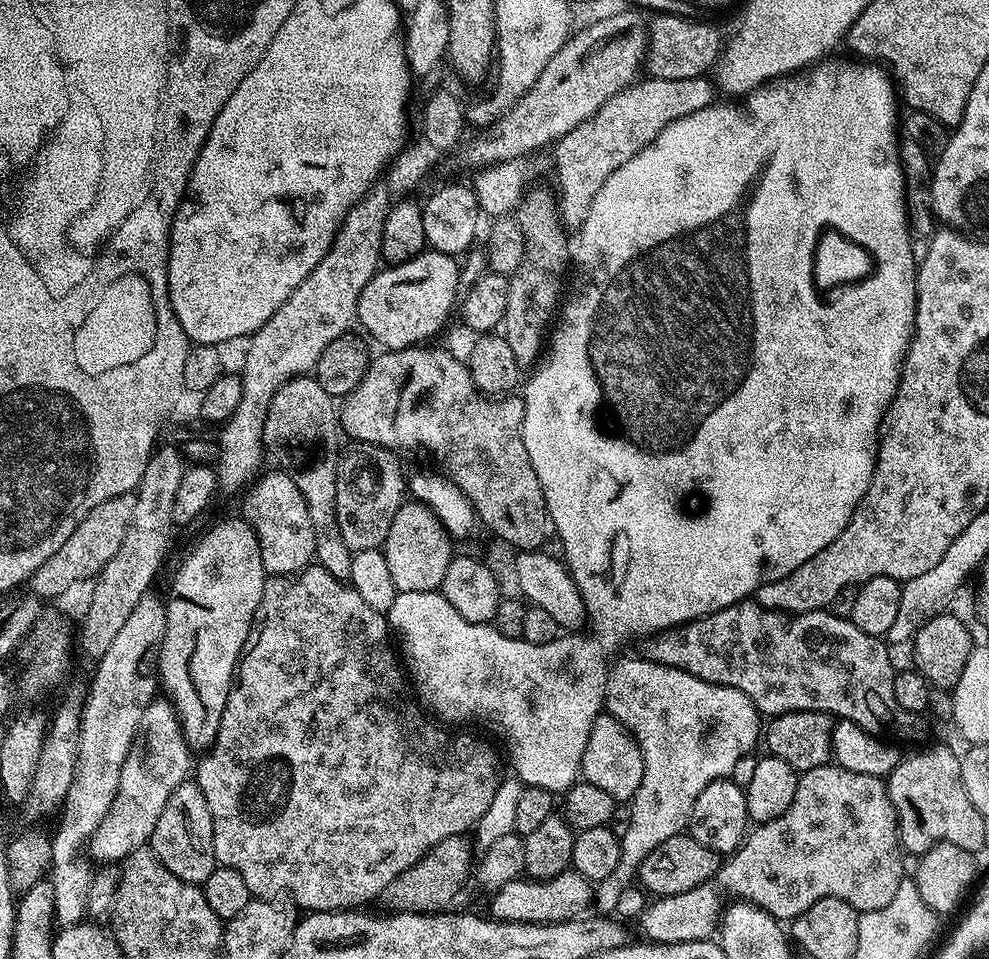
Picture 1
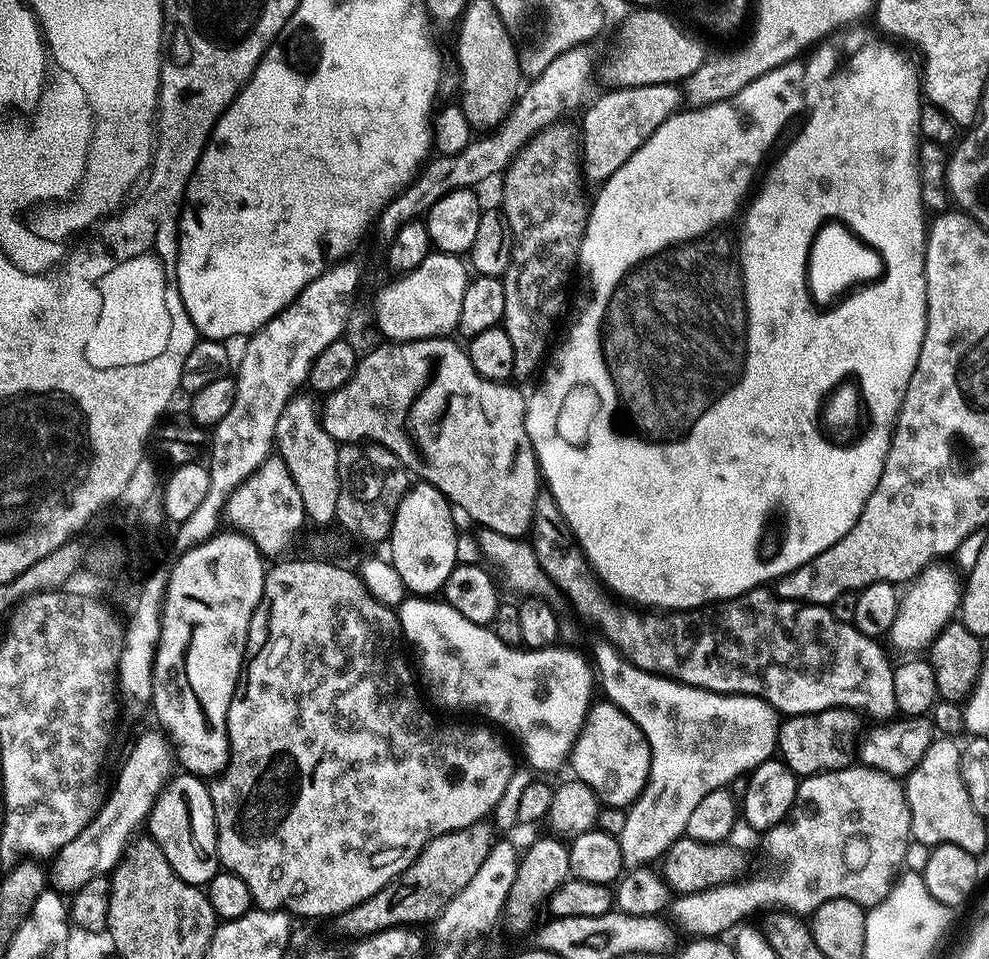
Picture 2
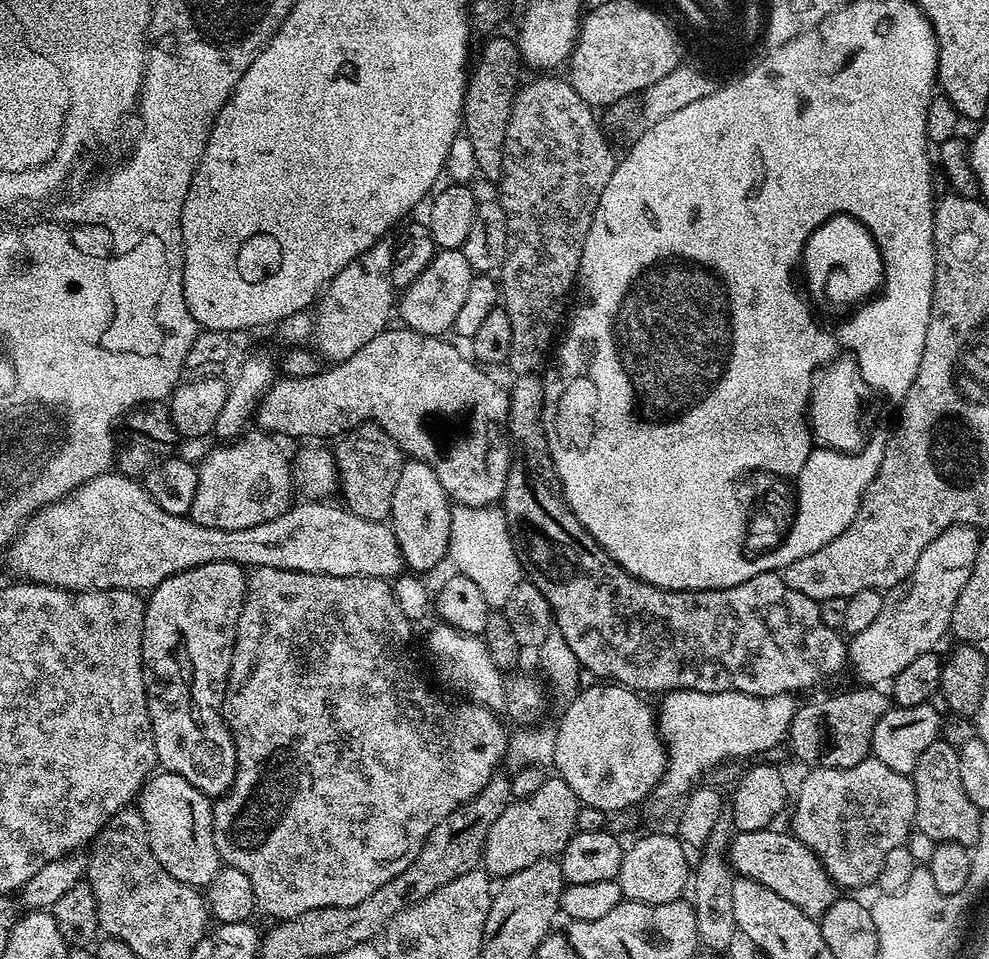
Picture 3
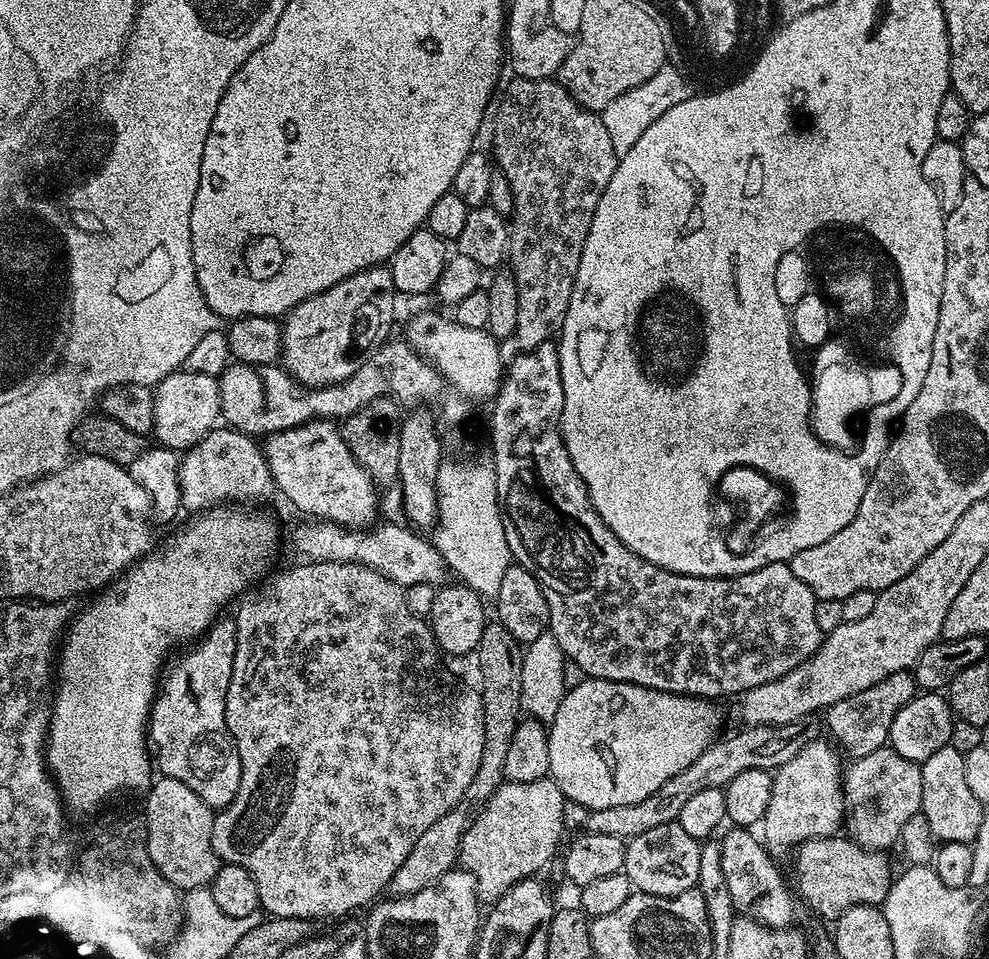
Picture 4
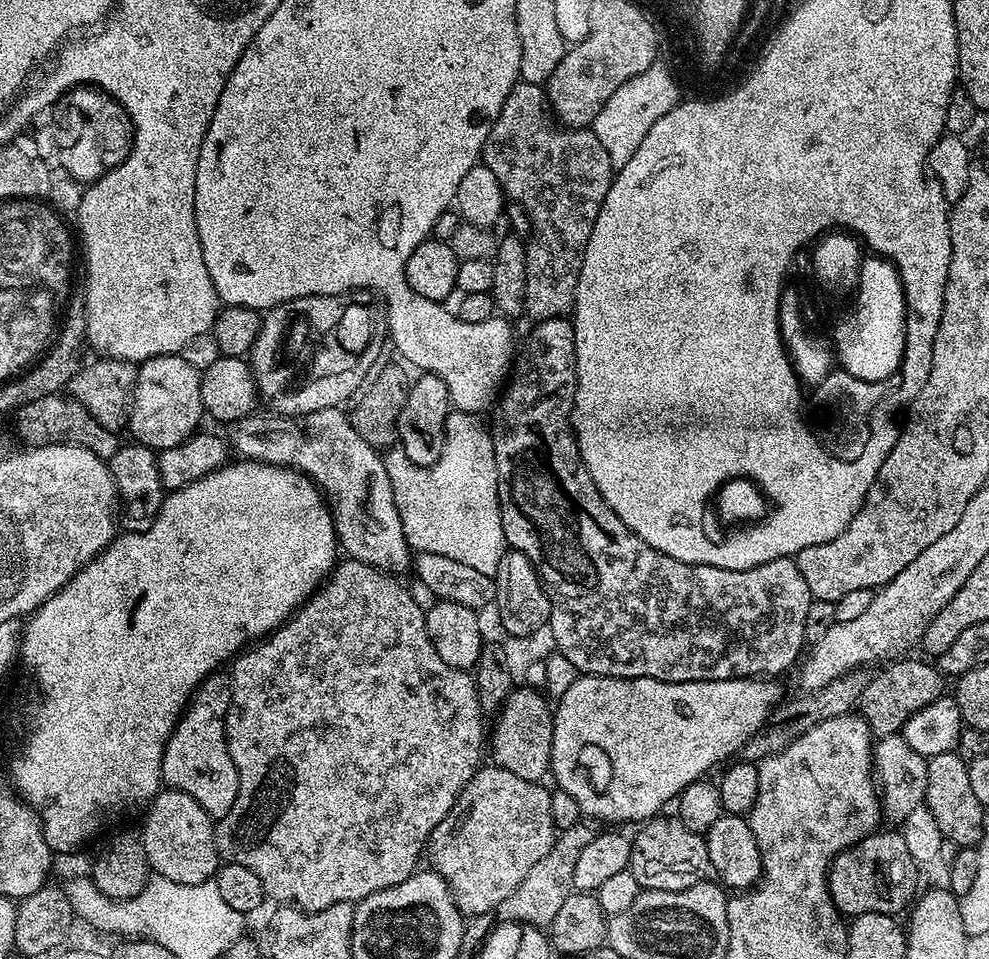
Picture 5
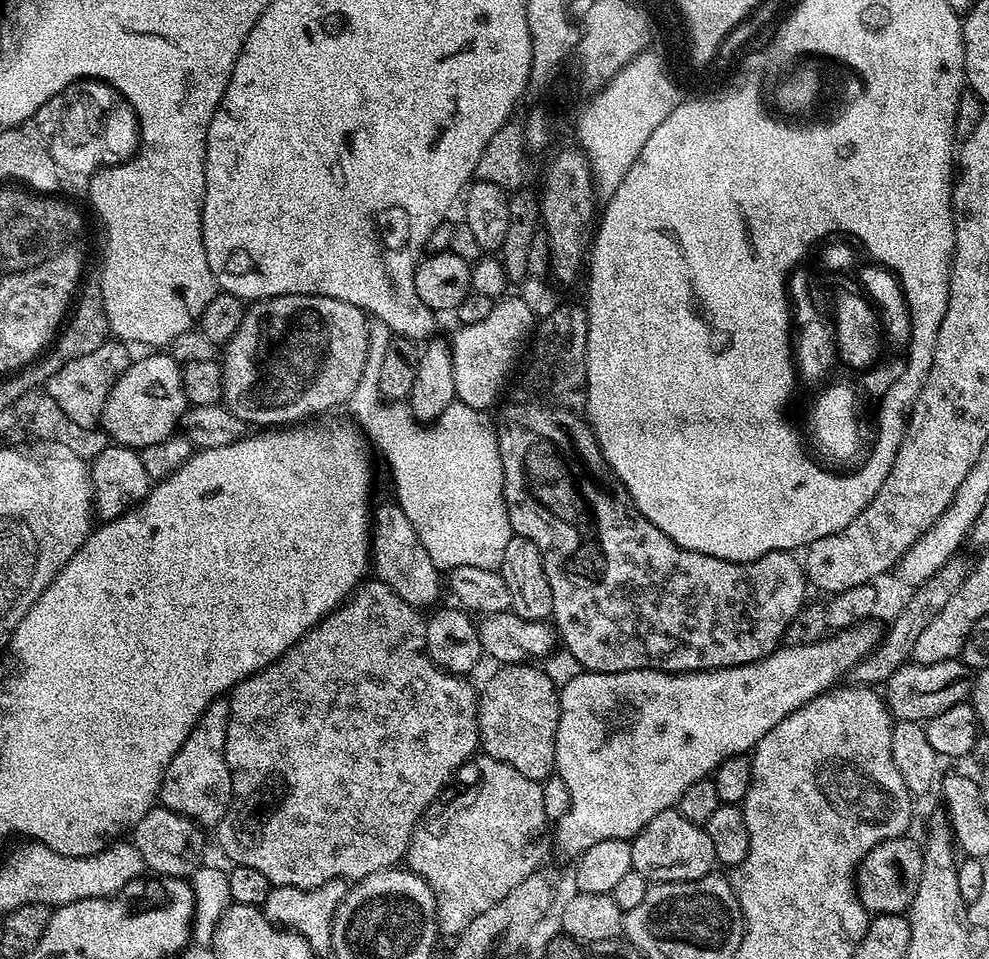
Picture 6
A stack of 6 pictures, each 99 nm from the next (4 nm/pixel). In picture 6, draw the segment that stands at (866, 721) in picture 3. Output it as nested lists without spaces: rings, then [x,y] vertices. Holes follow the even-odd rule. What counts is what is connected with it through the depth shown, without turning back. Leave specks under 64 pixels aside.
[[[958,658],[933,664],[909,662],[890,676],[882,694],[893,719],[925,723],[950,710],[950,706],[965,703],[972,694],[973,675],[973,669],[968,668]]]

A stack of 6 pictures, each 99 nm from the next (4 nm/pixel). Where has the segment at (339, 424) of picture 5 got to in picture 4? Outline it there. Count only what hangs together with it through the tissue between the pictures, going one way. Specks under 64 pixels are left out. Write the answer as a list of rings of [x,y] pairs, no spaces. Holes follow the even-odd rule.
[[[311,420],[281,432],[271,432],[263,437],[262,447],[275,491],[304,512],[300,514],[361,530],[377,523],[377,485],[354,458],[350,446],[346,446],[343,431],[333,421]]]

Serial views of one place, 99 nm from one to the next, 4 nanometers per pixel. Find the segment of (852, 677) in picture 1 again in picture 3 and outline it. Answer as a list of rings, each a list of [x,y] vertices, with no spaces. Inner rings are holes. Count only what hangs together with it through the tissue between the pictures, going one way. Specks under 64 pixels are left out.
[[[536,374],[516,376],[510,384],[508,394],[508,423],[506,431],[510,437],[510,443],[514,449],[512,468],[506,478],[506,486],[502,497],[502,511],[508,520],[508,528],[512,531],[512,541],[516,543],[516,553],[520,555],[520,563],[524,571],[530,577],[531,583],[542,590],[546,602],[550,602],[554,613],[554,626],[564,636],[568,646],[574,652],[581,668],[592,670],[601,681],[613,684],[623,684],[625,688],[633,692],[649,694],[657,692],[741,692],[751,696],[777,696],[778,694],[800,694],[803,688],[812,688],[823,680],[839,674],[849,663],[848,645],[845,637],[837,629],[826,626],[822,622],[820,605],[817,601],[806,598],[806,594],[798,594],[798,590],[792,590],[786,586],[783,575],[780,572],[763,572],[738,586],[729,588],[711,588],[710,590],[694,590],[693,592],[675,592],[669,588],[659,588],[640,580],[622,566],[607,550],[596,541],[593,536],[578,522],[578,518],[570,510],[570,506],[564,500],[564,494],[560,487],[560,480],[556,476],[556,468],[552,464],[552,456],[548,453],[548,437],[545,425],[542,423],[544,416],[544,386],[541,377]]]

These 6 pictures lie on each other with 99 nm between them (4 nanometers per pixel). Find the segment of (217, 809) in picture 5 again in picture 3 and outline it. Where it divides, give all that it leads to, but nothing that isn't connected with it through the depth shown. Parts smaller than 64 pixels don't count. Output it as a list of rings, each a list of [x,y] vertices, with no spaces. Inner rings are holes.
[[[219,560],[168,576],[157,588],[151,589],[146,600],[141,658],[147,675],[150,722],[157,742],[159,767],[186,778],[190,786],[209,798],[223,796],[236,777],[236,743],[232,741],[232,731],[220,707],[224,703],[224,691],[228,689],[238,618],[247,593],[245,569],[232,560]]]

